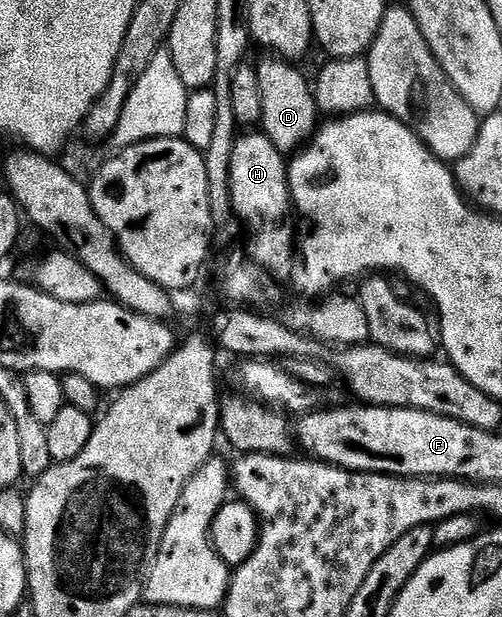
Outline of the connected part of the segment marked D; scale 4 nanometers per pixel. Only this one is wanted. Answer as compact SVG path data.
M266 55L256 68L260 79L260 99L262 100L261 132L272 139L275 147L283 155L301 150L314 136L320 125L320 112L314 97L311 82L306 82L297 64L274 55Z

